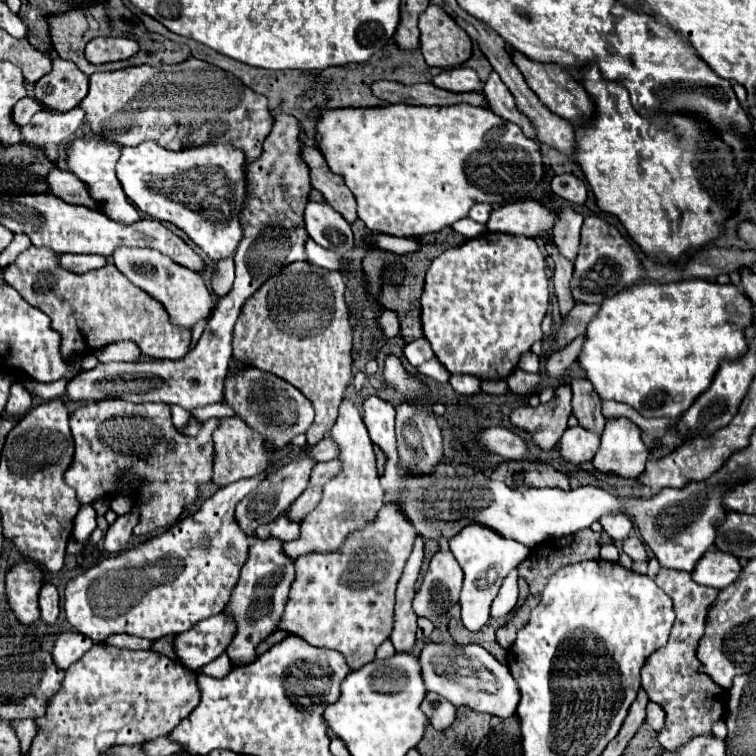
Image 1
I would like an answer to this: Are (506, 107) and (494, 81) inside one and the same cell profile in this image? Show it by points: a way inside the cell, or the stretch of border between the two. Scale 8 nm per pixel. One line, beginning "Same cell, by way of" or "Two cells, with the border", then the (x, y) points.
Same cell, by way of (503, 109), (492, 94)

